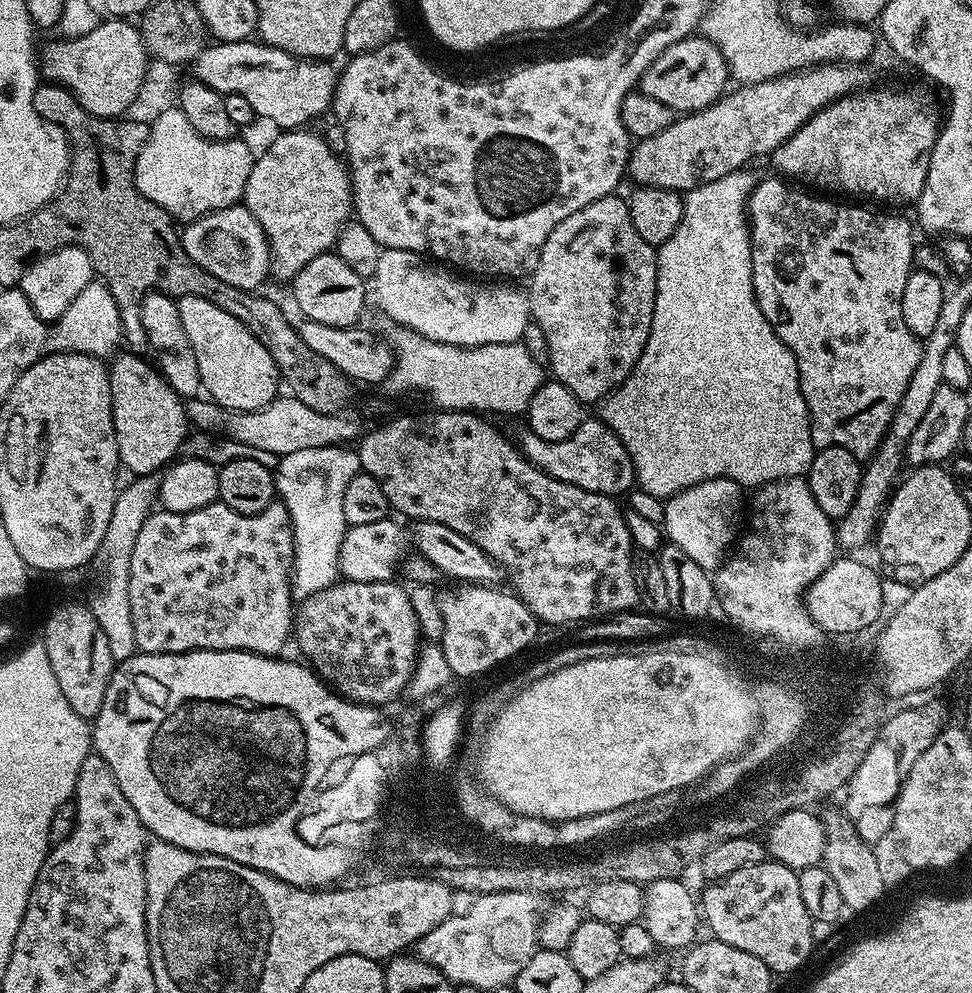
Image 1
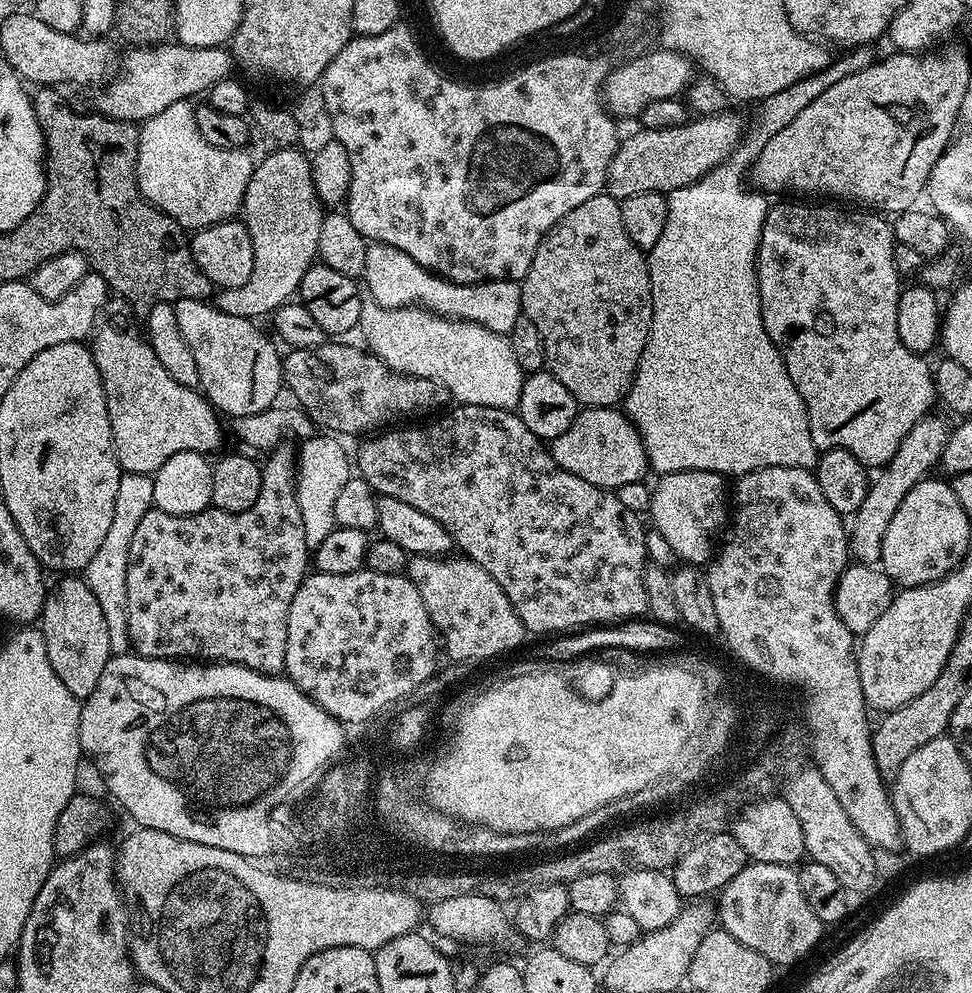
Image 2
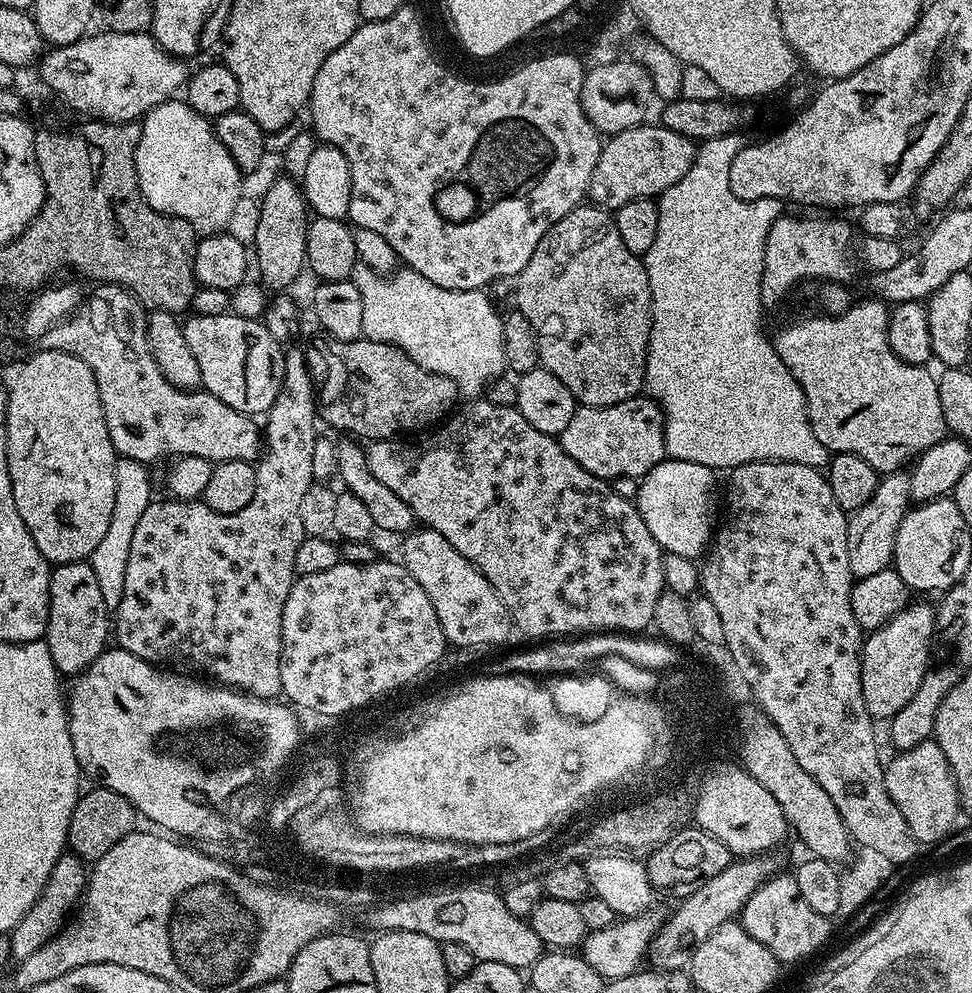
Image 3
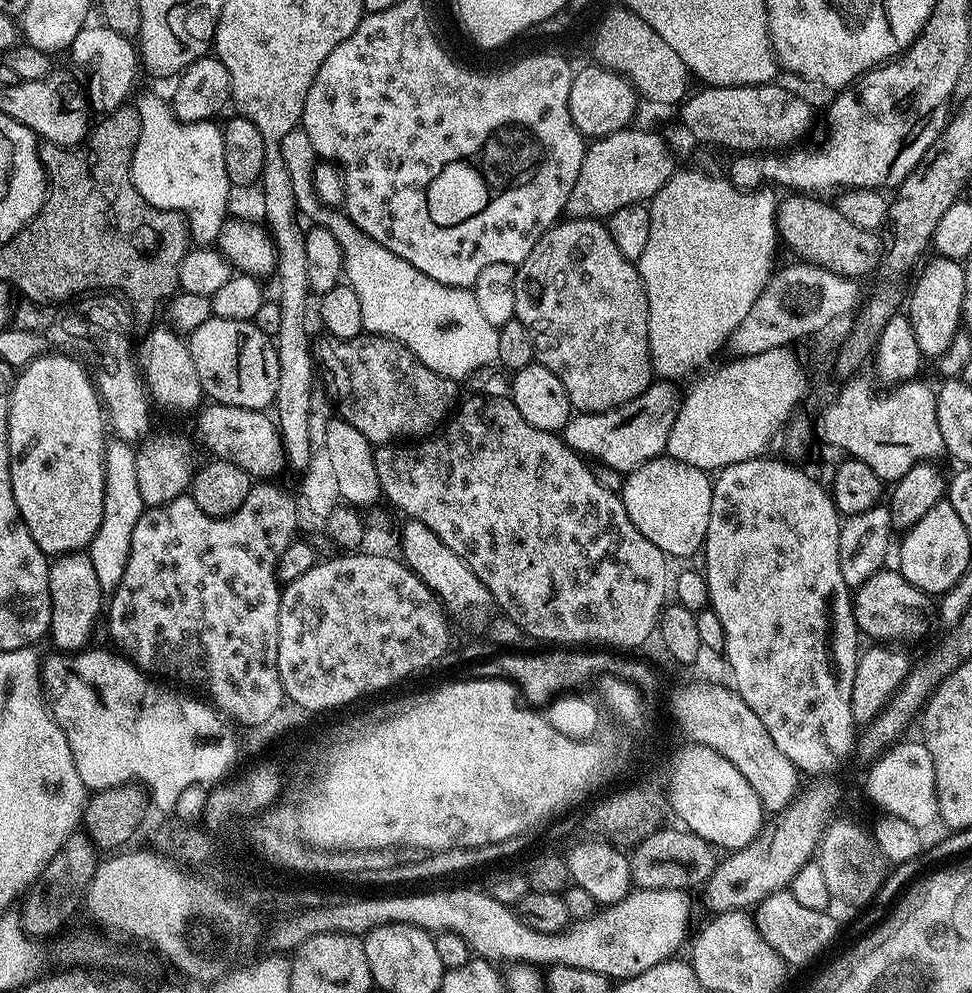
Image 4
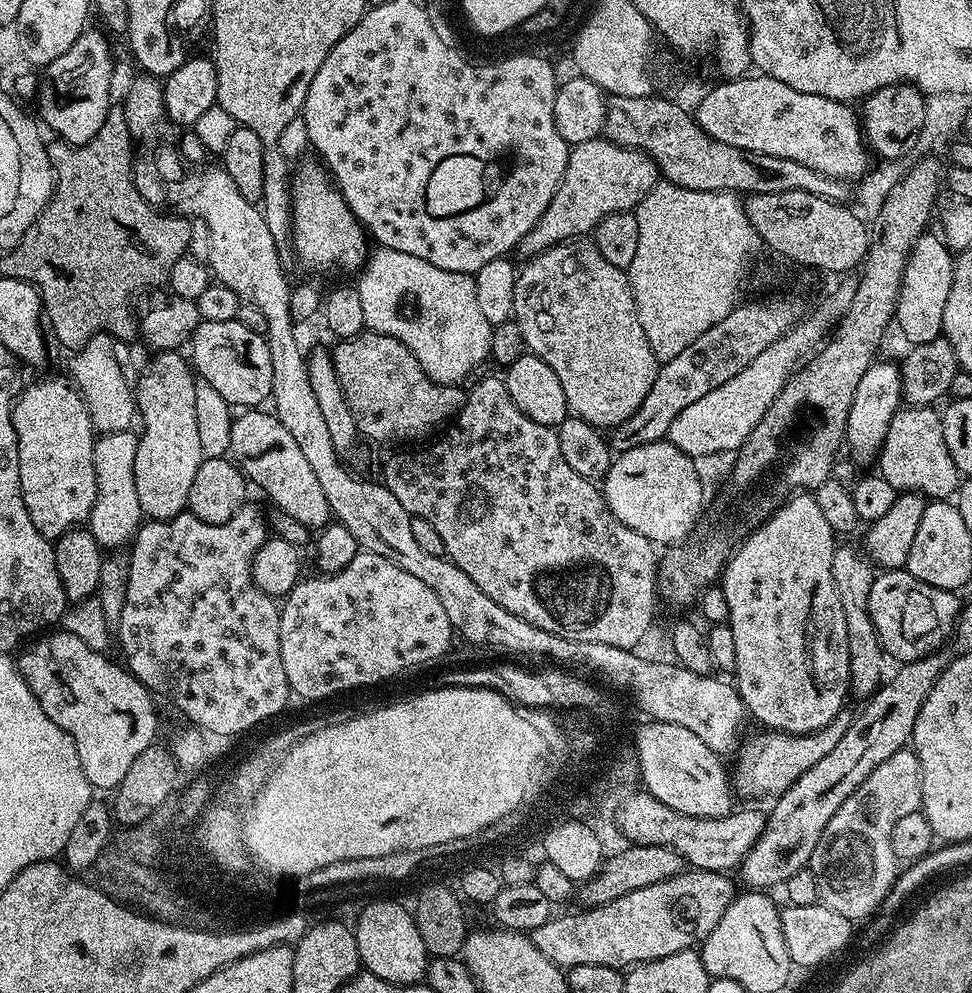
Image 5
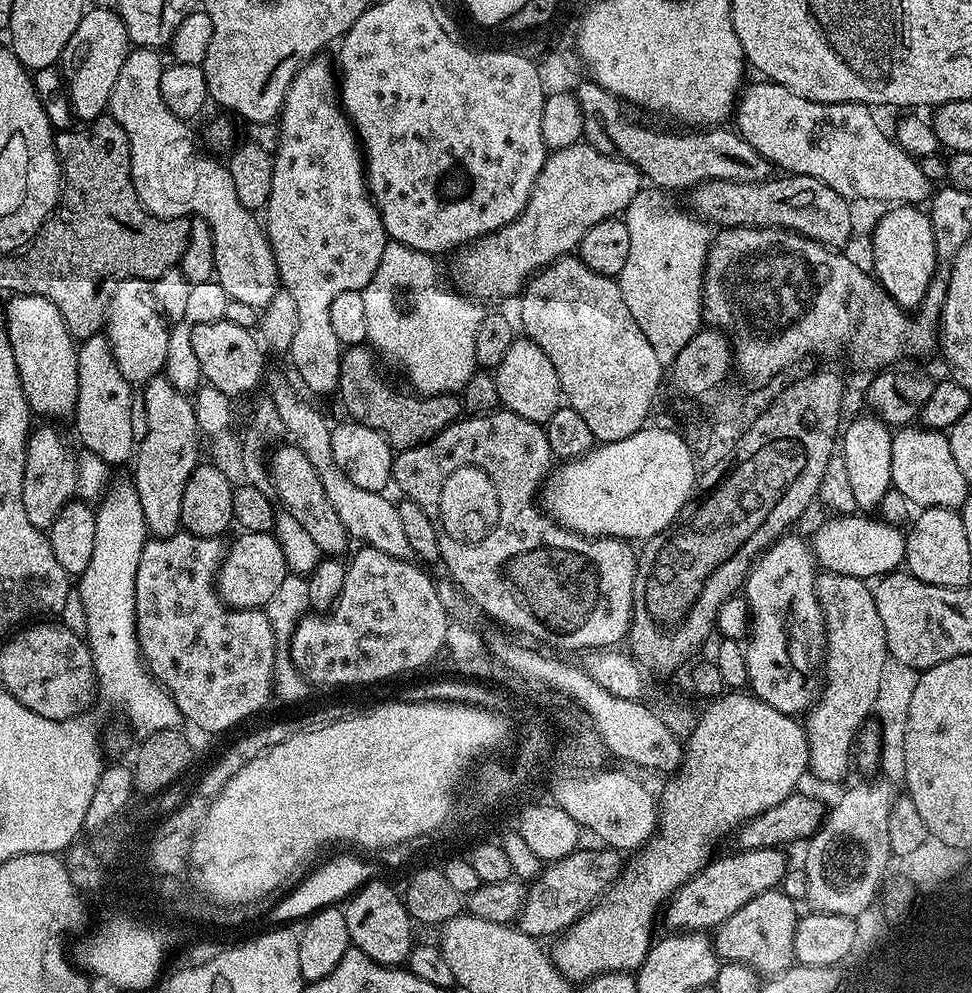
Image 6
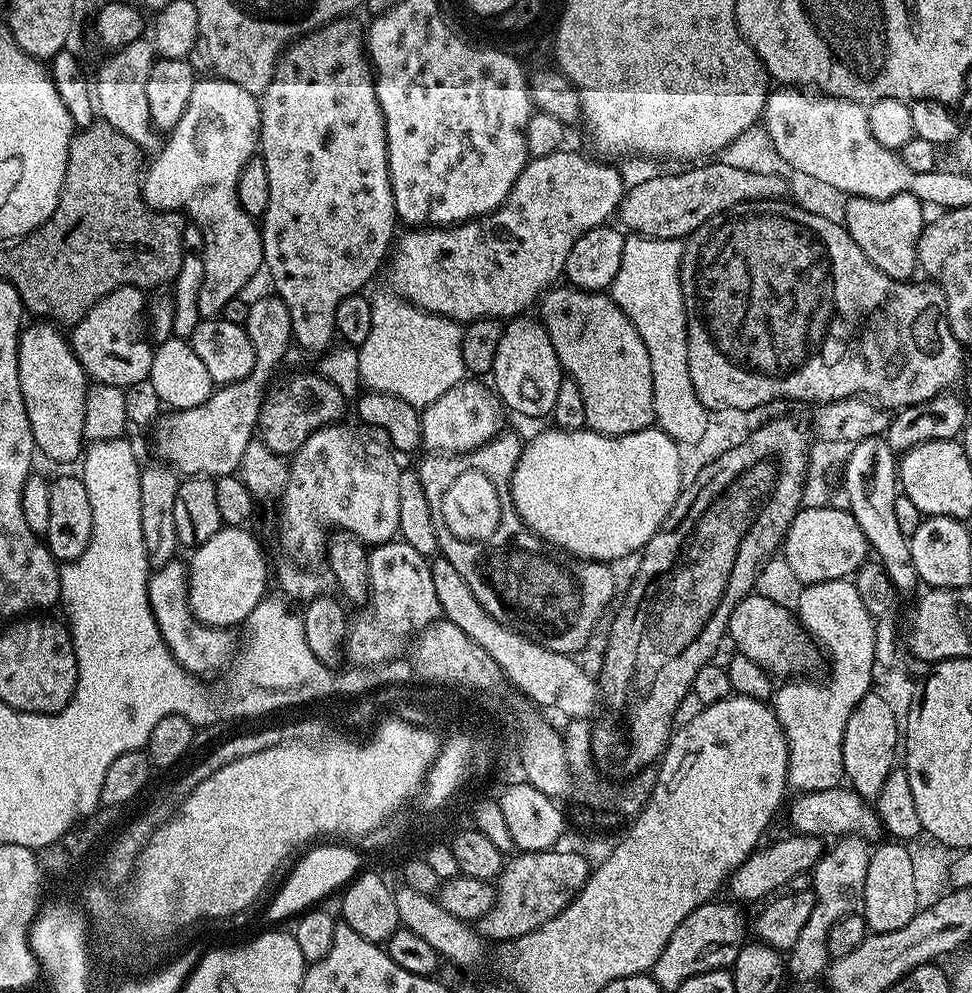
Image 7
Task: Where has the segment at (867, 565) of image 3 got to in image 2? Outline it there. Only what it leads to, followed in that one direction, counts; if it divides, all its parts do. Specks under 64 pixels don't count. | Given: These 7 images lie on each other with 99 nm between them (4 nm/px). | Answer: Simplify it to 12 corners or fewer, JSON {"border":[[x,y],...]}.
{"border":[[922,417],[850,520],[853,561],[879,565],[902,498],[941,463],[950,424]]}

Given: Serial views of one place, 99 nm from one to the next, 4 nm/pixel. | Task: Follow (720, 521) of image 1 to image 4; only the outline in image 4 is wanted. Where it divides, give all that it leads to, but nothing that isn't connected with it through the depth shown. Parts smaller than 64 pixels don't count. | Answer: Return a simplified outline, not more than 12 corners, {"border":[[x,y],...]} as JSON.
{"border":[[655,456],[623,477],[630,522],[665,556],[703,549],[712,480]]}

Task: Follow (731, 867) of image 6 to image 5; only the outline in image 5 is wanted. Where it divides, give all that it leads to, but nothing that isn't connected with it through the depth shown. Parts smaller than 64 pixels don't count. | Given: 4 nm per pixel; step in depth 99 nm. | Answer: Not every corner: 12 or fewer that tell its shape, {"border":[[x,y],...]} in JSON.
{"border":[[685,870],[530,935],[565,970],[687,948],[737,895]]}

